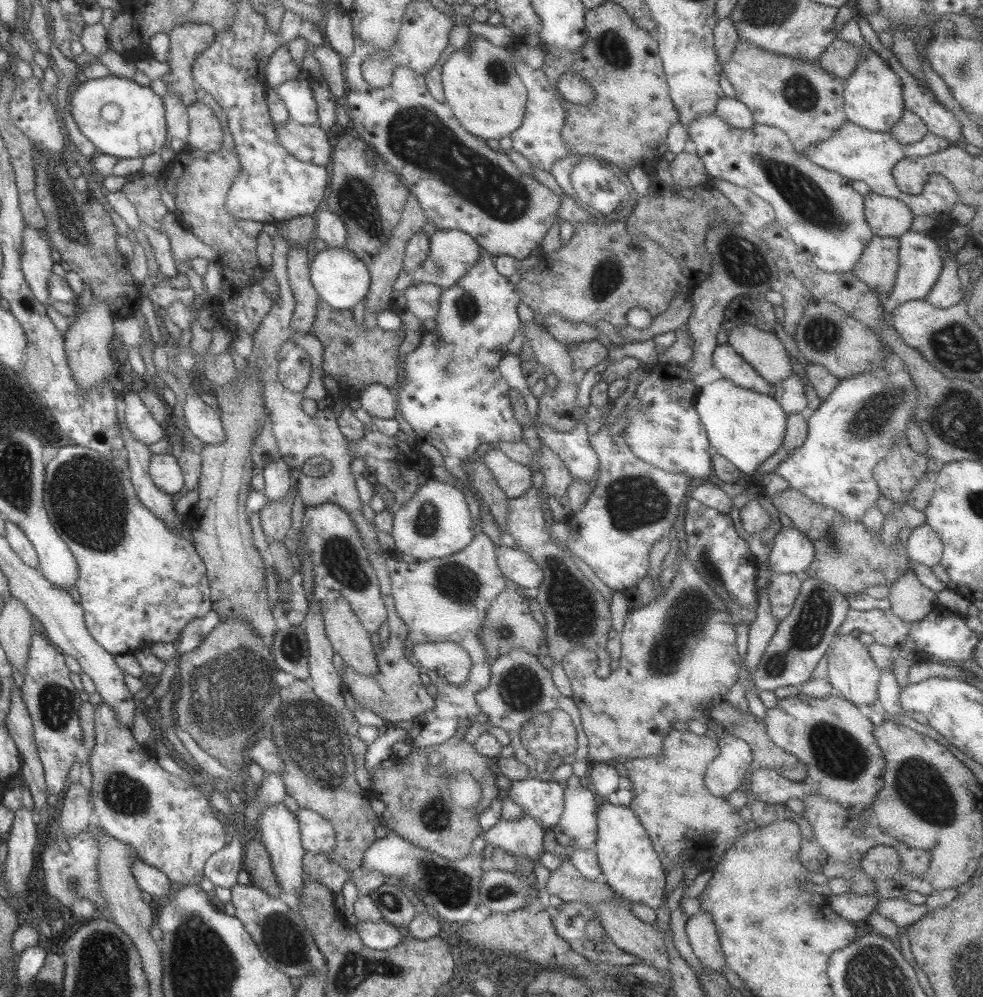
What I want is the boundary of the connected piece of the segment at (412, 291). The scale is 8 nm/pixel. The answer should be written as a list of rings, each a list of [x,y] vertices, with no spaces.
[[[411,284],[404,291],[406,308],[420,321],[433,319],[439,310],[441,292],[442,289],[433,284]]]

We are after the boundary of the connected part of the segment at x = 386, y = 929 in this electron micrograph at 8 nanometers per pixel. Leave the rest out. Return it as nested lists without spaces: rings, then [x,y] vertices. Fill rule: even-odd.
[[[381,919],[375,923],[373,921],[357,921],[353,926],[361,939],[361,942],[373,950],[389,950],[395,948],[402,942],[402,930],[391,923]]]

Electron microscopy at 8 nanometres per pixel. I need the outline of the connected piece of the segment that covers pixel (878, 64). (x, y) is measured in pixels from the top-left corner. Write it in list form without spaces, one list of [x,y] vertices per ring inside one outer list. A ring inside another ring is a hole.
[[[857,17],[851,18],[839,30],[839,38],[857,46],[861,52],[853,73],[845,79],[843,93],[843,112],[847,121],[859,125],[871,132],[888,132],[901,118],[904,111],[901,79],[893,72],[881,57],[865,42],[857,24]]]

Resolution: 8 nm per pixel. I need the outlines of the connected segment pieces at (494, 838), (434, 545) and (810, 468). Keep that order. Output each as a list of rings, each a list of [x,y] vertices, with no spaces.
[[[524,814],[524,816],[515,820],[500,818],[497,824],[487,831],[487,840],[493,843],[492,847],[501,848],[507,851],[507,853],[511,853],[511,855],[529,857],[533,862],[536,862],[543,852],[541,848],[542,838],[542,827],[528,814]]]
[[[434,478],[424,481],[409,501],[395,509],[390,532],[394,540],[393,550],[399,552],[408,563],[417,559],[440,559],[456,553],[468,546],[473,534],[473,523],[464,494],[458,488]]]
[[[885,344],[884,352],[888,358],[883,366],[853,378],[839,379],[819,406],[806,413],[806,439],[772,472],[789,483],[788,489],[797,490],[851,521],[861,520],[869,507],[877,506],[880,493],[872,476],[875,463],[891,449],[895,435],[906,435],[910,416],[915,420],[915,384],[905,364]]]

